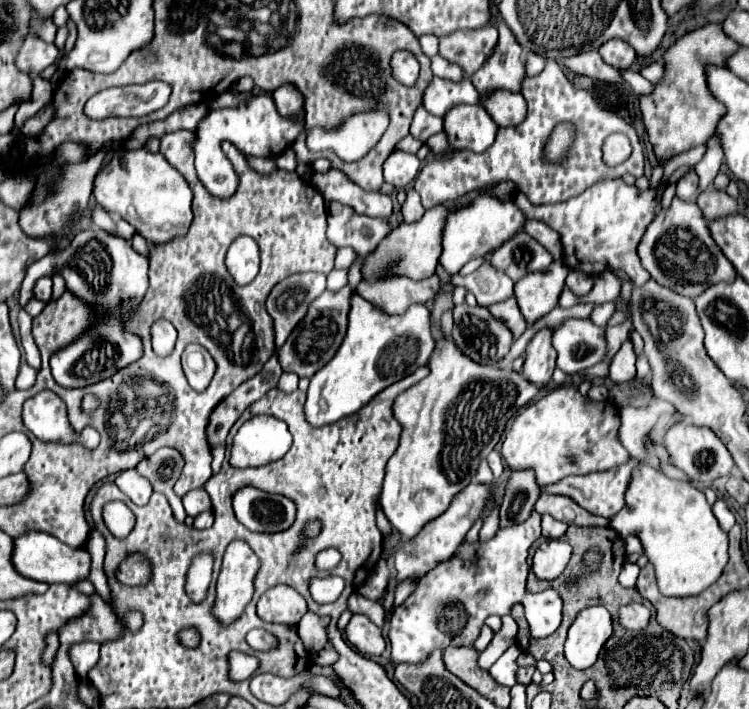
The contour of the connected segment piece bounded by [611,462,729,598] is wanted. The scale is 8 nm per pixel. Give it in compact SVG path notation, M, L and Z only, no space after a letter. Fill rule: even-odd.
M639 462L625 492L625 506L611 518L611 528L623 538L637 536L649 562L655 566L657 584L665 596L697 596L709 588L723 572L727 554L727 534L719 528L705 494L691 482L671 480L653 466Z

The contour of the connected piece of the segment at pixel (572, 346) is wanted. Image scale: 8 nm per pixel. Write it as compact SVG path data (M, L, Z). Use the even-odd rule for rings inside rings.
M567 318L553 330L553 348L557 350L557 368L575 374L605 358L605 330L591 320Z

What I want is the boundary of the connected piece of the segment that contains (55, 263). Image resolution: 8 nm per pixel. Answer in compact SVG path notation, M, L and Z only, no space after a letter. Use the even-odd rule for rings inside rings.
M99 228L77 232L69 240L69 246L65 246L61 252L39 258L27 270L27 276L19 290L21 308L25 308L25 304L31 300L37 276L51 276L55 270L63 274L67 290L77 294L77 298L81 298L97 318L91 328L81 334L81 338L77 338L77 342L63 346L51 356L51 370L55 382L65 388L83 388L99 380L111 378L113 374L117 374L117 370L137 362L143 356L143 342L141 336L127 330L127 322L131 320L129 308L135 310L141 304L141 298L145 296L145 290L149 286L147 258L135 252L127 240L111 236Z

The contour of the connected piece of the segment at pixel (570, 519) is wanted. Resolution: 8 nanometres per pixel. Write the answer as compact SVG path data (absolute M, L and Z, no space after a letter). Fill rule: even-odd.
M541 494L535 504L535 512L551 514L555 520L561 520L565 524L575 524L575 526L607 526L609 524L607 518L589 514L575 500L567 496Z

